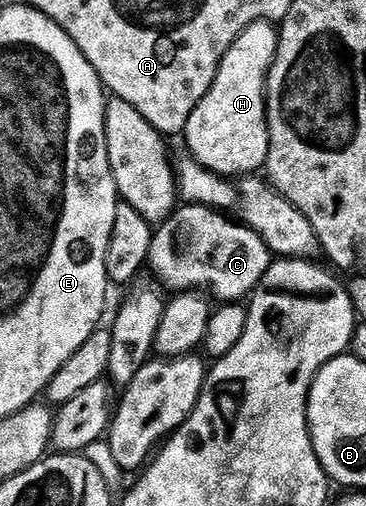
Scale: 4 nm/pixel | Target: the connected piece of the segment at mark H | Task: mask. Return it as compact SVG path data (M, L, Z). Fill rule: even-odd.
M258 20L255 24L250 24L244 32L231 43L230 50L223 56L223 61L219 63L219 68L215 72L215 80L211 84L211 88L205 94L205 98L201 98L201 102L195 105L193 114L189 114L189 122L187 123L187 131L185 139L187 139L186 150L189 156L199 163L203 168L215 172L222 177L245 177L258 173L260 169L266 165L267 155L269 154L269 126L267 125L267 75L273 66L273 58L277 54L277 46L279 45L279 33L274 23L266 20Z

